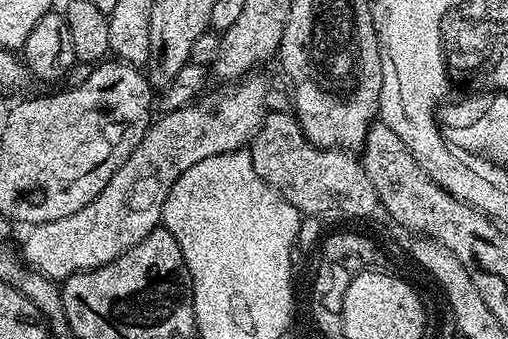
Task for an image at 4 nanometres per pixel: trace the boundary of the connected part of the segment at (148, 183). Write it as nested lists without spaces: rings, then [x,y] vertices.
[[[252,72],[240,78],[235,84],[229,85],[232,86],[229,90],[220,90],[217,94],[205,93],[188,106],[178,108],[169,114],[161,113],[149,125],[138,148],[130,152],[122,168],[118,168],[118,172],[110,176],[110,184],[106,184],[106,188],[102,188],[102,192],[98,192],[98,196],[94,196],[94,200],[90,200],[86,208],[78,208],[74,216],[62,216],[62,220],[43,222],[27,231],[29,234],[24,242],[23,261],[45,278],[63,280],[87,270],[97,270],[99,266],[113,262],[118,256],[134,248],[134,244],[138,244],[149,232],[161,225],[166,196],[170,196],[170,188],[174,188],[176,181],[191,166],[198,164],[198,160],[206,160],[215,154],[243,150],[256,137],[268,110],[266,96],[269,83],[267,77],[259,78],[257,74]]]

